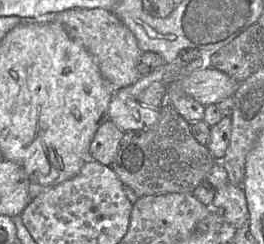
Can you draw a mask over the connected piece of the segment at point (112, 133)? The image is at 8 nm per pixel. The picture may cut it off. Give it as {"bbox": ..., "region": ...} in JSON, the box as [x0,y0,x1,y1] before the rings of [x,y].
{"bbox":[89,120,124,166],"region":[[[111,120],[104,122],[96,131],[90,144],[89,158],[110,166],[114,161],[124,132]]]}

